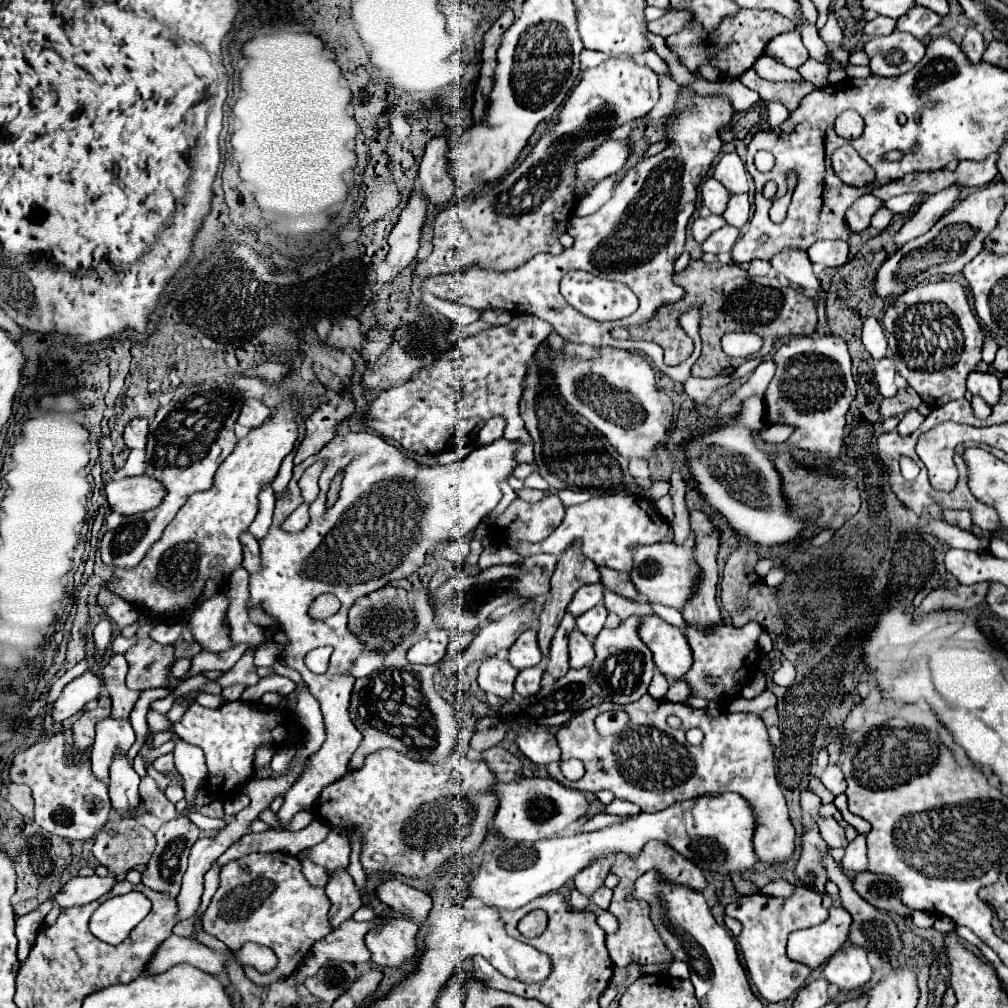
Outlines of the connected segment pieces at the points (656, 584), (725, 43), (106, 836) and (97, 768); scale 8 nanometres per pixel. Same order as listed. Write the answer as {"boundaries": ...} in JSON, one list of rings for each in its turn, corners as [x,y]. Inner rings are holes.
{"boundaries":[[[[654,543],[654,545],[636,545],[632,549],[632,571],[630,581],[636,591],[644,595],[650,603],[660,603],[668,607],[682,609],[694,593],[698,581],[698,567],[692,557],[692,547],[678,547],[674,543]]],[[[740,9],[734,17],[726,17],[726,21],[722,21],[722,27],[718,27],[718,33],[714,33],[712,41],[714,41],[714,45],[718,45],[722,49],[722,53],[718,57],[714,57],[712,63],[726,75],[740,77],[744,71],[748,71],[754,65],[754,61],[758,57],[764,55],[764,49],[774,35],[790,31],[792,27],[794,27],[794,23],[776,11]]],[[[110,819],[94,837],[92,853],[114,875],[144,865],[154,851],[154,835],[136,819]]],[[[106,717],[96,723],[96,739],[90,751],[90,765],[98,779],[108,783],[108,765],[110,757],[114,755],[114,749],[128,751],[134,743],[136,735],[128,721]]]]}

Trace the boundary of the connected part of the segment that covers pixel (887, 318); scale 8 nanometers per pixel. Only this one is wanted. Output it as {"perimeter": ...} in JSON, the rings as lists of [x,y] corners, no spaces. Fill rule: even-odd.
{"perimeter":[[[954,279],[936,281],[928,285],[916,285],[898,297],[884,313],[884,329],[888,331],[888,347],[892,351],[894,365],[898,373],[908,381],[908,385],[920,395],[920,399],[930,407],[942,407],[948,401],[962,399],[966,393],[966,377],[980,363],[984,333],[976,315],[970,311],[966,293],[962,285]]]}

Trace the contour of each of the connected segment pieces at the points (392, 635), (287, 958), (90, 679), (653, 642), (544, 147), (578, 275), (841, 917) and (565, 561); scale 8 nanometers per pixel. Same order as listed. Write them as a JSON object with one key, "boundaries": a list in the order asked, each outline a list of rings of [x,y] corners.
{"boundaries":[[[[386,585],[384,589],[378,589],[374,593],[360,597],[348,611],[348,625],[350,625],[348,627],[350,633],[358,641],[362,641],[366,645],[366,649],[378,651],[378,653],[390,653],[396,645],[402,643],[402,639],[406,635],[410,635],[410,631],[416,625],[414,623],[414,611],[410,607],[406,589]]],[[[250,853],[222,867],[220,887],[202,915],[202,927],[206,933],[220,939],[230,951],[238,951],[248,941],[274,949],[278,967],[270,975],[250,973],[250,967],[242,965],[252,983],[270,985],[290,977],[290,973],[294,973],[304,961],[310,945],[334,931],[328,911],[330,899],[324,889],[312,889],[308,885],[296,857],[288,853]]],[[[90,671],[84,673],[82,677],[78,677],[78,679],[74,679],[72,683],[68,683],[62,689],[58,701],[54,701],[52,719],[64,721],[64,719],[72,717],[80,709],[84,709],[84,705],[90,699],[96,699],[100,695],[100,689],[102,689],[102,679],[92,675]]],[[[646,615],[638,627],[640,639],[654,655],[656,667],[670,679],[682,677],[692,665],[690,645],[684,633],[656,615]]],[[[614,57],[612,63],[588,69],[562,107],[558,123],[542,135],[532,153],[516,165],[506,179],[474,199],[470,197],[444,207],[436,215],[434,249],[424,261],[416,263],[412,277],[462,273],[462,269],[472,263],[506,271],[516,269],[536,253],[560,255],[562,245],[558,235],[566,231],[566,221],[576,205],[574,163],[604,143],[608,129],[644,117],[658,99],[658,75],[628,57]]],[[[582,271],[566,273],[566,277],[560,283],[560,293],[566,297],[566,301],[574,301],[574,305],[578,305],[578,311],[588,315],[590,319],[624,319],[638,309],[638,297],[626,285],[594,277],[592,273]]],[[[830,907],[830,917],[824,923],[790,933],[786,947],[788,957],[816,969],[846,943],[850,923],[852,917],[842,907]]],[[[574,545],[574,549],[568,549],[566,553],[560,555],[558,565],[556,565],[556,571],[554,571],[554,575],[552,575],[552,591],[550,591],[550,597],[548,597],[548,601],[544,603],[542,613],[540,613],[538,645],[540,645],[540,651],[542,651],[544,657],[548,657],[550,639],[552,639],[552,635],[556,633],[556,629],[558,629],[558,625],[560,625],[560,619],[564,617],[566,607],[568,607],[574,591],[580,589],[580,587],[584,587],[584,585],[592,585],[592,583],[600,583],[598,569],[596,569],[596,565],[594,565],[590,559],[586,559],[586,557],[580,553],[578,545]]]]}

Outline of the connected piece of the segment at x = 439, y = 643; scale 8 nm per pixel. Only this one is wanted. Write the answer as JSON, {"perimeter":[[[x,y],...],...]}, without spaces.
{"perimeter":[[[430,631],[422,641],[412,645],[408,649],[408,663],[420,663],[420,665],[436,665],[444,659],[446,647],[448,647],[450,633],[448,631]]]}

